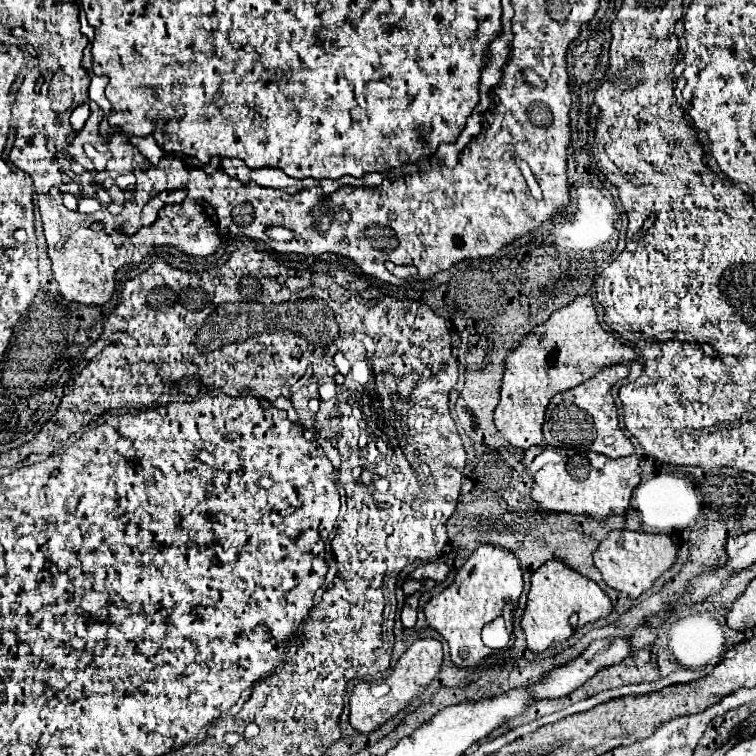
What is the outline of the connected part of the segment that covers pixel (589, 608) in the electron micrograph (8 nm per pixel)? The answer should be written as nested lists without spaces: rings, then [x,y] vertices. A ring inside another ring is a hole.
[[[548,560],[532,574],[532,588],[528,592],[526,610],[522,614],[520,626],[526,634],[528,648],[532,652],[542,652],[556,642],[568,640],[578,628],[598,618],[604,618],[612,610],[612,602],[606,592],[590,578],[584,578],[574,568],[564,562]],[[576,614],[576,622],[570,622],[570,616]]]

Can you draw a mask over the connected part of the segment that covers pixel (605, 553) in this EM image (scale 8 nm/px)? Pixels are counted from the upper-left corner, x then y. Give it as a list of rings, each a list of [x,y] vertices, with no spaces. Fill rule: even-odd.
[[[612,530],[600,542],[594,552],[594,564],[602,572],[604,582],[620,592],[630,594],[630,598],[638,598],[652,582],[672,566],[676,558],[676,546],[666,534],[652,532],[632,532],[632,530]]]

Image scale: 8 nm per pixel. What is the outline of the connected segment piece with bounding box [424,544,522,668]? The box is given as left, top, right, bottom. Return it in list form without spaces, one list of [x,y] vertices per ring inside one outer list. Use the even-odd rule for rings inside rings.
[[[482,544],[466,558],[462,570],[456,572],[452,584],[424,604],[424,614],[428,618],[430,628],[436,628],[448,642],[452,662],[458,668],[466,668],[480,664],[486,656],[494,652],[492,648],[484,646],[482,628],[496,616],[504,616],[508,620],[520,594],[522,594],[522,570],[516,554],[508,548]]]

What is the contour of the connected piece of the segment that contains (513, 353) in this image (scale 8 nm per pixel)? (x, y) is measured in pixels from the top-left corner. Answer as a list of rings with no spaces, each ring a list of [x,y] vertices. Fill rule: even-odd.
[[[590,296],[574,298],[568,306],[556,310],[546,322],[524,334],[520,344],[508,352],[504,360],[500,402],[494,410],[498,432],[520,450],[540,446],[544,442],[544,412],[556,392],[578,386],[602,366],[610,366],[612,362],[630,362],[636,358],[638,354],[630,346],[602,330]]]

